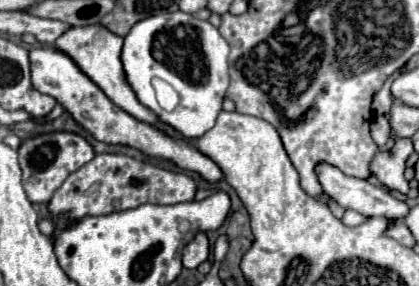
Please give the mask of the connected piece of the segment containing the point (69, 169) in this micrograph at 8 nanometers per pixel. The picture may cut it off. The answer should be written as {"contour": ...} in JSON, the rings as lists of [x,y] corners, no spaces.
{"contour":[[[46,133],[34,139],[24,139],[18,149],[18,159],[28,199],[32,203],[48,203],[48,199],[64,183],[64,179],[82,165],[86,165],[92,157],[94,157],[92,147],[80,135],[74,133]]]}

